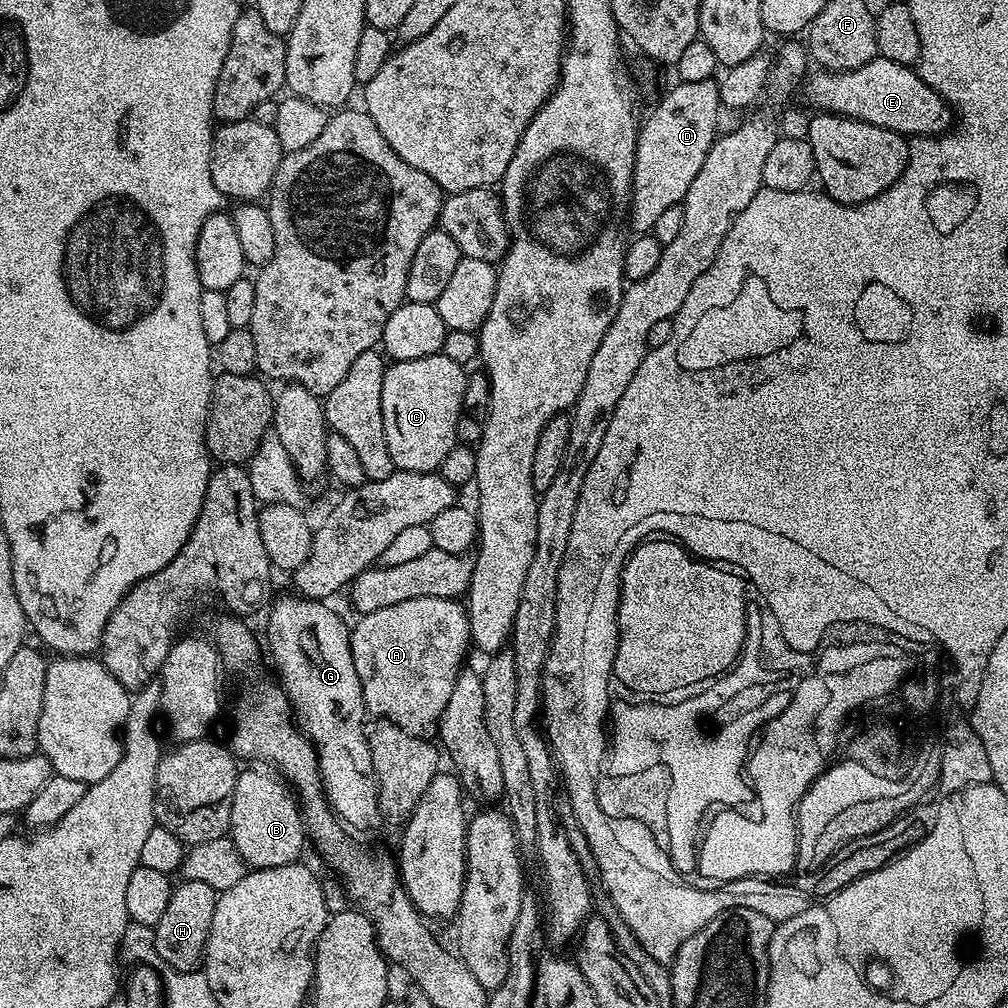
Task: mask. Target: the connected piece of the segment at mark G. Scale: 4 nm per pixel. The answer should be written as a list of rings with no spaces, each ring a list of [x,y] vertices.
[[[291,594],[292,596],[284,596],[281,600],[273,599],[271,601],[272,609],[268,612],[268,648],[272,651],[272,660],[276,663],[276,668],[280,671],[278,683],[284,690],[285,696],[288,697],[289,704],[292,705],[296,727],[300,729],[308,738],[309,744],[312,745],[318,758],[318,766],[320,767],[320,781],[324,787],[324,797],[328,800],[328,807],[336,813],[337,817],[349,829],[357,828],[360,832],[368,832],[371,828],[376,828],[382,824],[382,819],[379,812],[379,794],[376,786],[376,778],[374,772],[374,762],[371,761],[371,746],[369,744],[369,733],[364,730],[363,716],[366,716],[364,706],[364,695],[362,694],[362,686],[358,678],[358,670],[354,670],[354,658],[352,657],[352,642],[350,639],[350,628],[344,620],[332,608],[327,608],[327,603],[319,600],[305,600],[299,594]]]

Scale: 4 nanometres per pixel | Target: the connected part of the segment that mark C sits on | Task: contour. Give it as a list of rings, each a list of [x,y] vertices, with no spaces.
[[[444,355],[414,358],[410,361],[389,363],[382,378],[382,422],[386,430],[386,446],[393,465],[402,472],[436,472],[442,458],[450,454],[458,441],[458,418],[462,410],[462,394],[466,379],[465,369],[458,362],[450,362]]]

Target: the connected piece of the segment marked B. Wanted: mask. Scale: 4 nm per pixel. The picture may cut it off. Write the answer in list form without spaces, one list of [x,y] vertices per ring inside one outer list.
[[[248,766],[236,777],[228,832],[249,869],[297,863],[306,841],[302,809],[289,785],[275,771]]]

